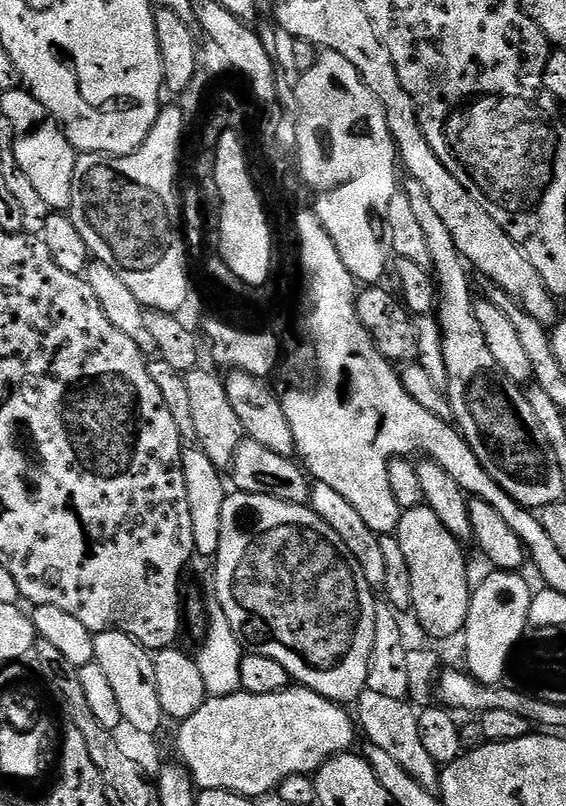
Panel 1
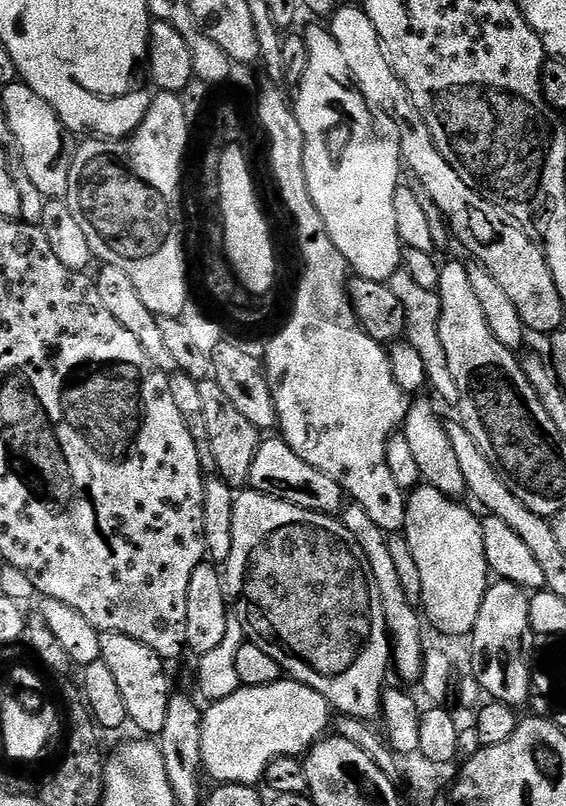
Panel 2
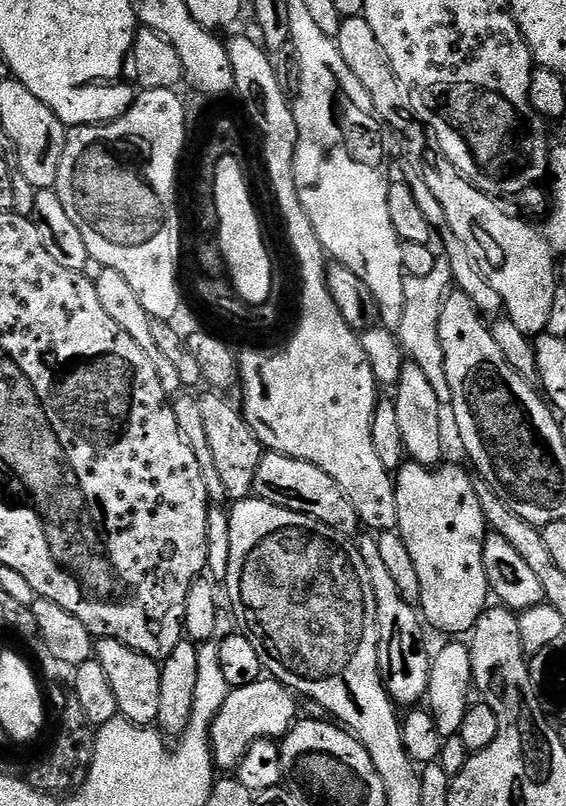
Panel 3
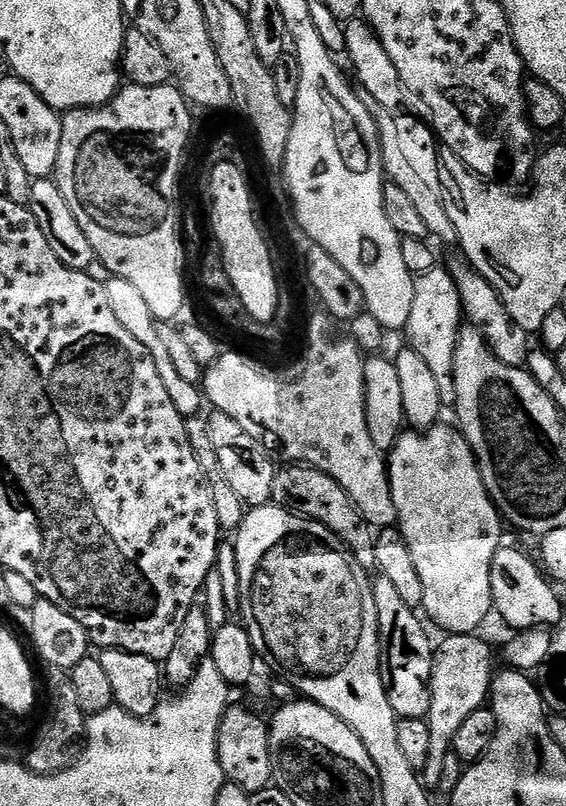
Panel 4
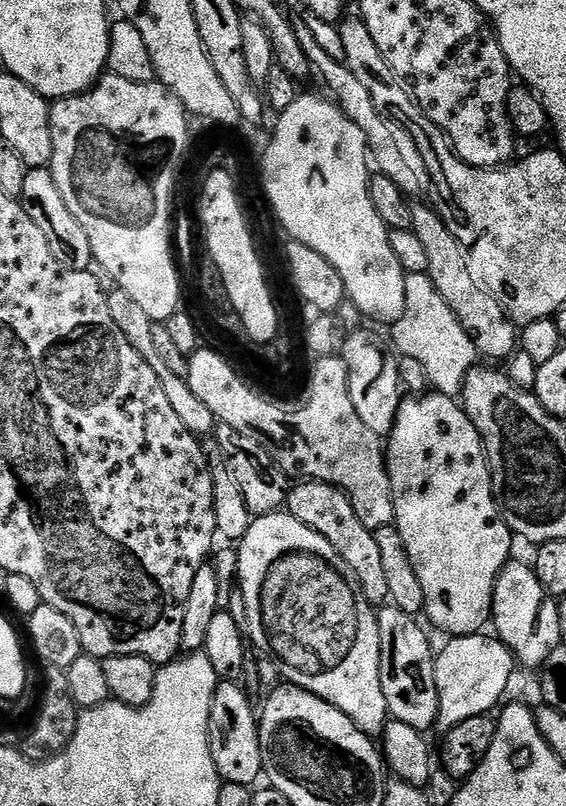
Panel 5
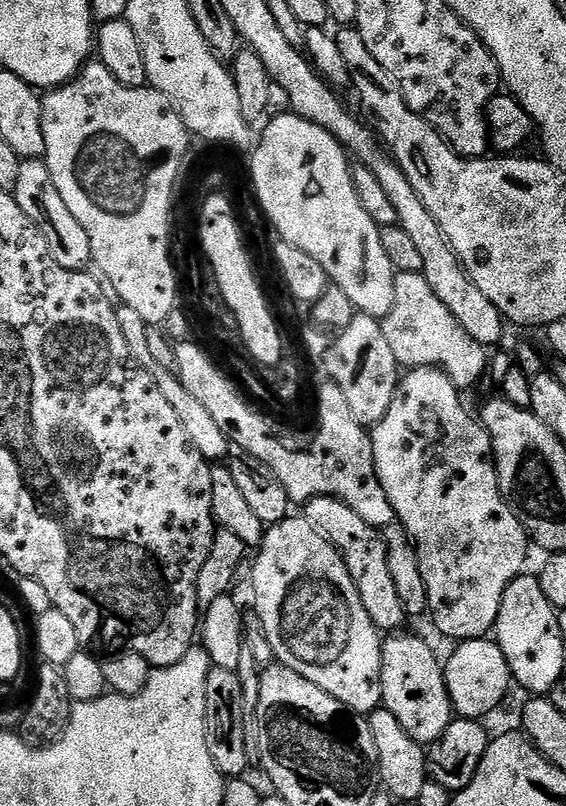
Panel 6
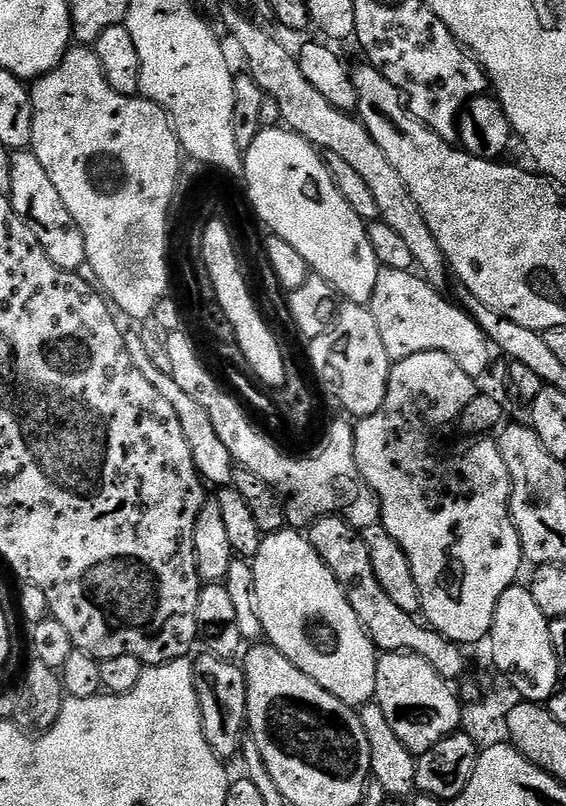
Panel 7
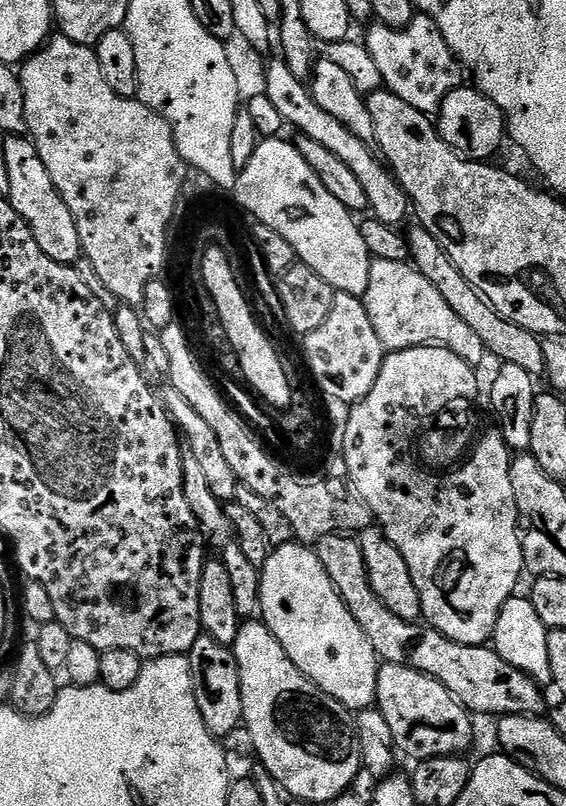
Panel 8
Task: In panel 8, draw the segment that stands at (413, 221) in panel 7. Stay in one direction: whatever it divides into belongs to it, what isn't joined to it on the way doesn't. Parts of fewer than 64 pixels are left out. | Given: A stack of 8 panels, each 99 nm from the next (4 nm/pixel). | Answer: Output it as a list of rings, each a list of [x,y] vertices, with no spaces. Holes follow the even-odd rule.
[[[276,58],[276,61],[265,70],[262,92],[270,98],[270,102],[274,102],[274,107],[278,110],[278,114],[282,114],[285,125],[292,127],[293,124],[299,135],[314,138],[314,142],[326,146],[326,150],[331,150],[357,176],[358,183],[366,193],[368,212],[376,217],[378,222],[395,229],[401,227],[400,223],[410,216],[410,201],[404,193],[403,186],[393,176],[391,168],[369,144],[362,142],[362,138],[358,138],[358,134],[350,134],[350,130],[346,130],[346,126],[342,126],[342,122],[334,118],[334,114],[326,114],[326,110],[318,106],[309,85],[305,81],[294,78],[294,74],[290,72],[290,66],[286,66],[282,58]]]

